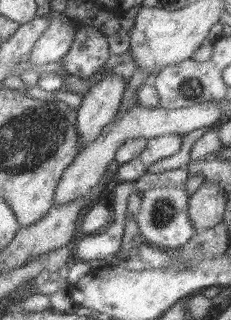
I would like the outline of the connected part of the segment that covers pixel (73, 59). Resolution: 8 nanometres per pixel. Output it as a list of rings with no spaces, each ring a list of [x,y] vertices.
[[[81,25],[71,51],[63,57],[61,64],[72,76],[88,80],[105,63],[110,62],[111,58],[112,53],[105,34],[91,26]]]

